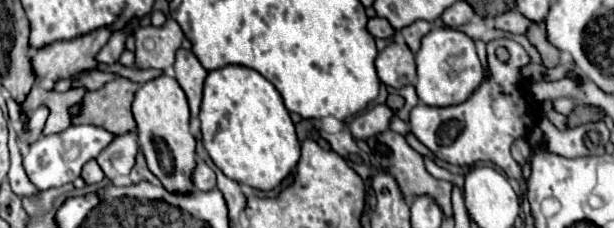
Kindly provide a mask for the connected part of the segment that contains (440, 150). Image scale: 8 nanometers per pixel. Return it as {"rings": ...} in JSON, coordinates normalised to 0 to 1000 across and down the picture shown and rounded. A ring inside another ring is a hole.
{"rings":[[[803,171],[793,189],[793,338],[783,355],[780,390],[770,399],[770,417],[748,452],[731,469],[702,469],[692,452],[682,452],[669,487],[669,575],[673,592],[699,645],[708,689],[731,697],[738,724],[767,724],[774,706],[800,706],[809,732],[816,732],[826,776],[849,785],[849,724],[839,715],[839,697],[829,671],[829,645],[839,610],[852,610],[868,575],[868,557],[878,531],[878,461],[868,443],[865,417],[858,417],[858,373],[849,303],[865,268],[858,224],[832,180],[832,171]],[[809,206],[826,206],[832,224],[832,250],[826,276],[813,268],[806,250]]]}

